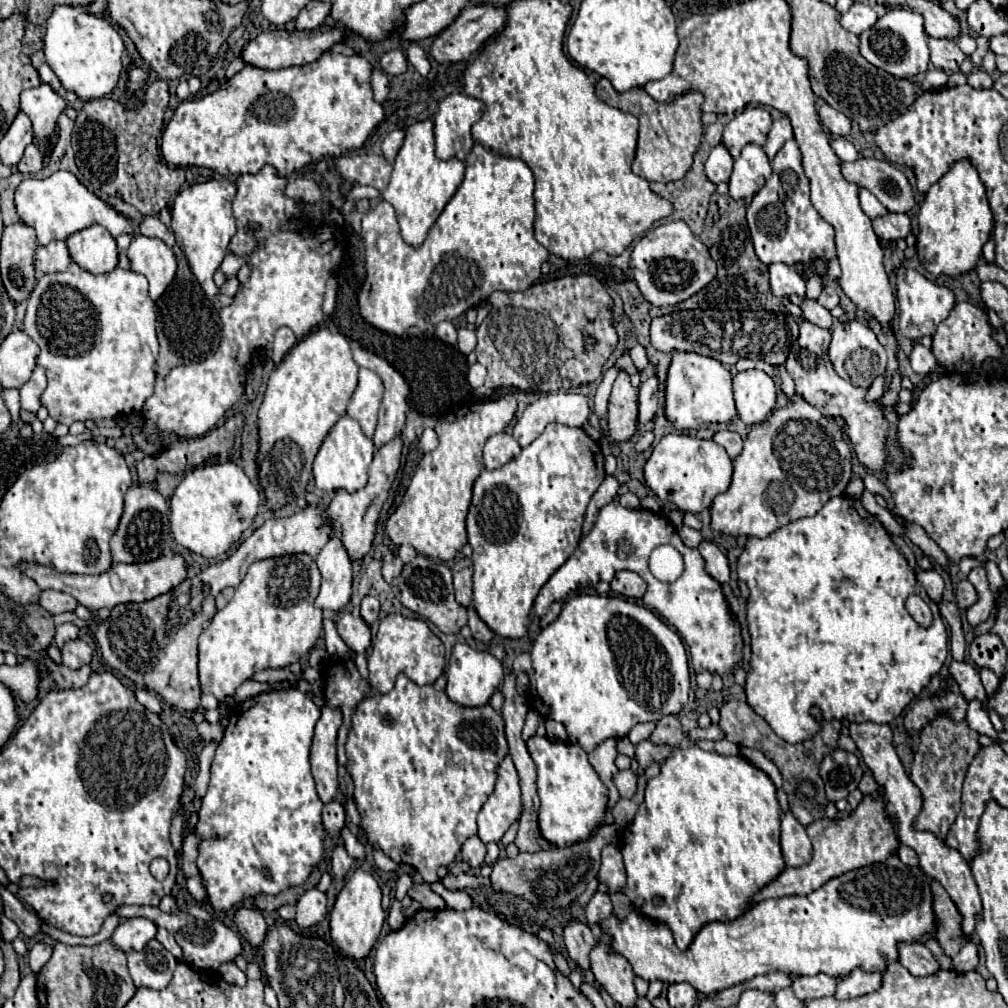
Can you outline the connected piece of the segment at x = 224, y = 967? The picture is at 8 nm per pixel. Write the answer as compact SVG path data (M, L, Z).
M233 962L229 964L222 964L219 967L218 972L228 983L244 986L247 982L245 973L241 971Z

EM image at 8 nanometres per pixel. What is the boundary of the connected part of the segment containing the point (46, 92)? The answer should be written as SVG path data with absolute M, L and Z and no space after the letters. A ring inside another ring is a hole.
M42 82L40 86L22 92L20 108L32 120L34 136L44 138L54 132L56 120L66 108L66 100L50 84Z

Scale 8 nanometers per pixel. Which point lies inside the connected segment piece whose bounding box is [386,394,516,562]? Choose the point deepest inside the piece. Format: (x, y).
(432, 517)

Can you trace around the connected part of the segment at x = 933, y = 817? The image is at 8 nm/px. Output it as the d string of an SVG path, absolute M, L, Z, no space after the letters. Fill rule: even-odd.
M940 712L920 734L920 746L914 754L910 780L922 790L924 808L916 820L916 828L928 828L936 836L946 836L960 812L962 782L972 758L980 752L980 734L968 726L966 720L952 720L946 712Z

